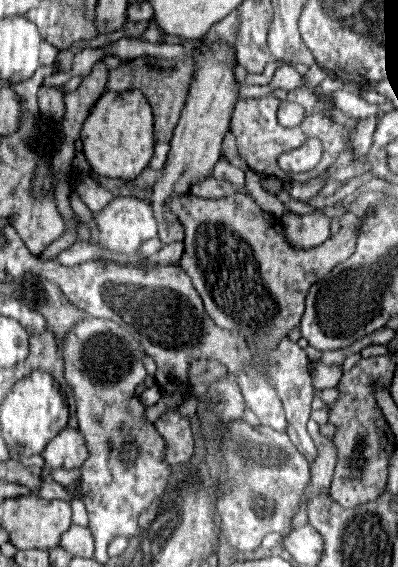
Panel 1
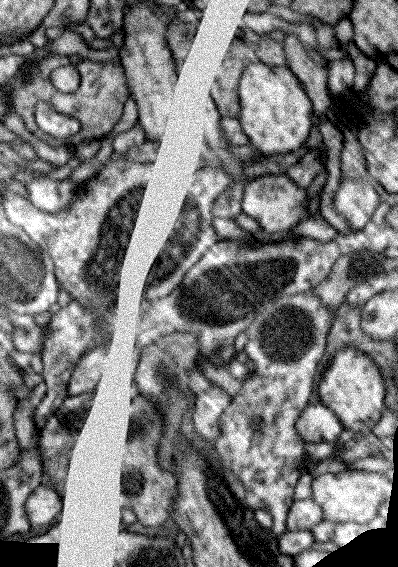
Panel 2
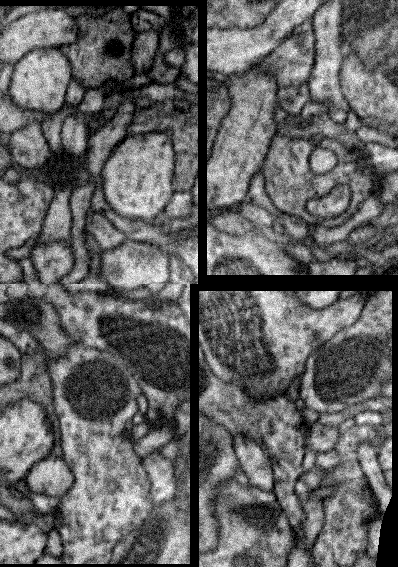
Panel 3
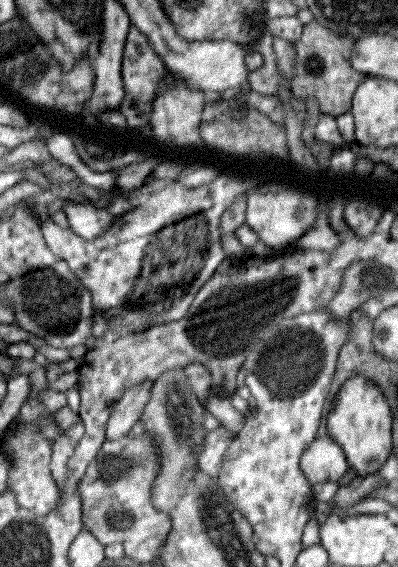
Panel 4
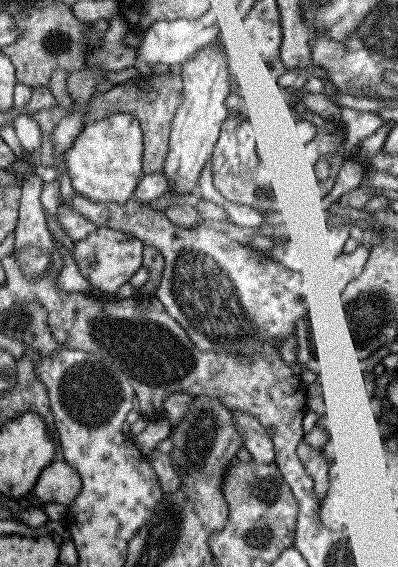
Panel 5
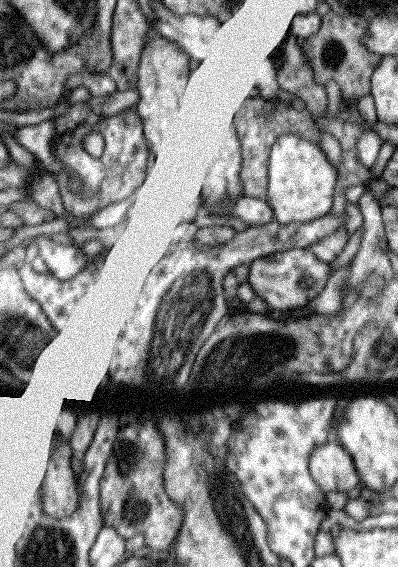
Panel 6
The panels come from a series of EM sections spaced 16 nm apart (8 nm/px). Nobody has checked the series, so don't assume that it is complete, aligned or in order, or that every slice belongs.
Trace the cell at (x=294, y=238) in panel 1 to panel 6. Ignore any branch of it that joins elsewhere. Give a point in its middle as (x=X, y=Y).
(x=65, y=262)

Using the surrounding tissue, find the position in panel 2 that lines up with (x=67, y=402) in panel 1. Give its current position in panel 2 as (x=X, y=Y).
(x=320, y=377)

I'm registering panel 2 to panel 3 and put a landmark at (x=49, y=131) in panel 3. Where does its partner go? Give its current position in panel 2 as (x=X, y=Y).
(x=367, y=72)

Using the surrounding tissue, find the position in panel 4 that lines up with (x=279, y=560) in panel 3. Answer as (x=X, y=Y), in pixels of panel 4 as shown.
(x=89, y=510)

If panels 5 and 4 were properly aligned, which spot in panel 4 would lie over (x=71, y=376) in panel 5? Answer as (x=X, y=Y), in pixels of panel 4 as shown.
(x=313, y=341)

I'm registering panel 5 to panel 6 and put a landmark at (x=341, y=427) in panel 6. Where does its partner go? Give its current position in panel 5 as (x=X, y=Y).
(x=51, y=446)

